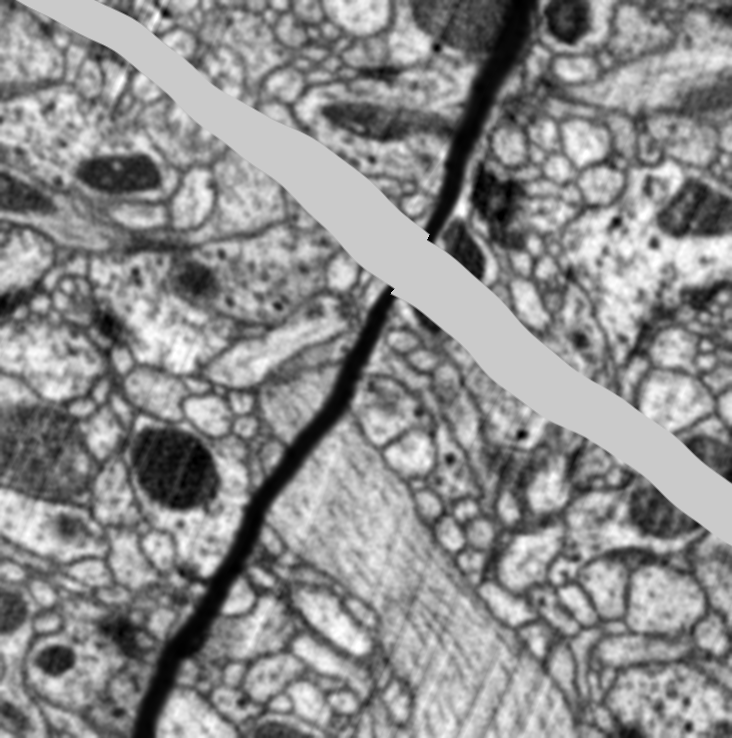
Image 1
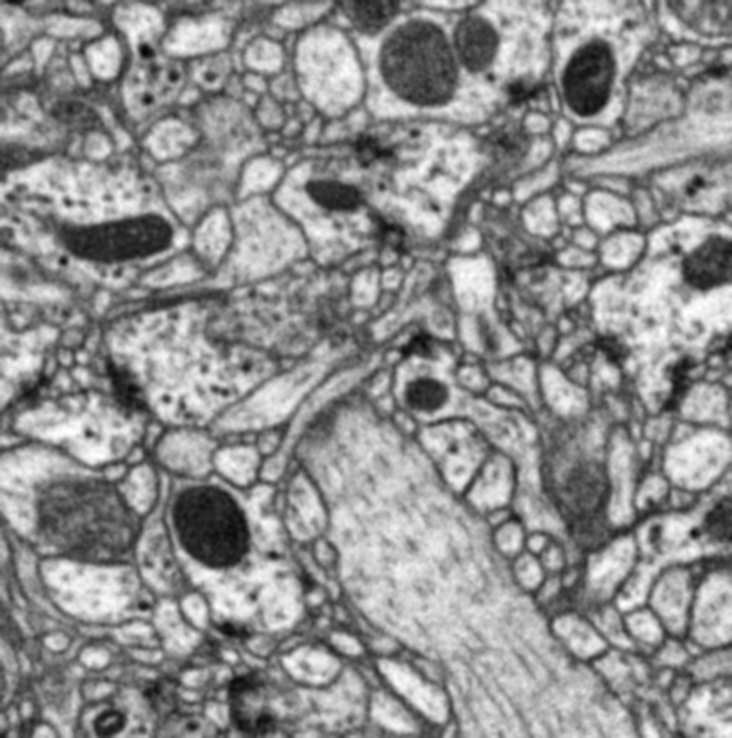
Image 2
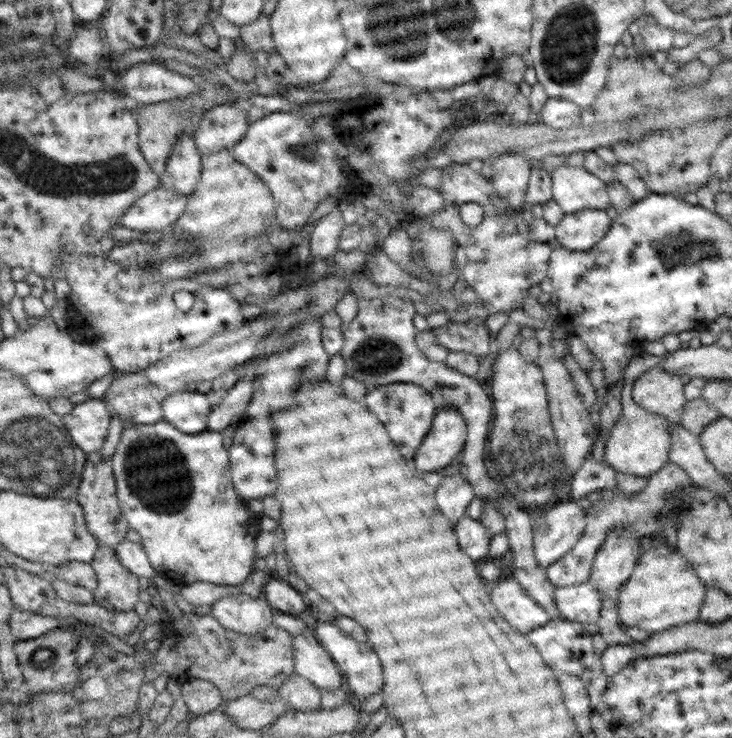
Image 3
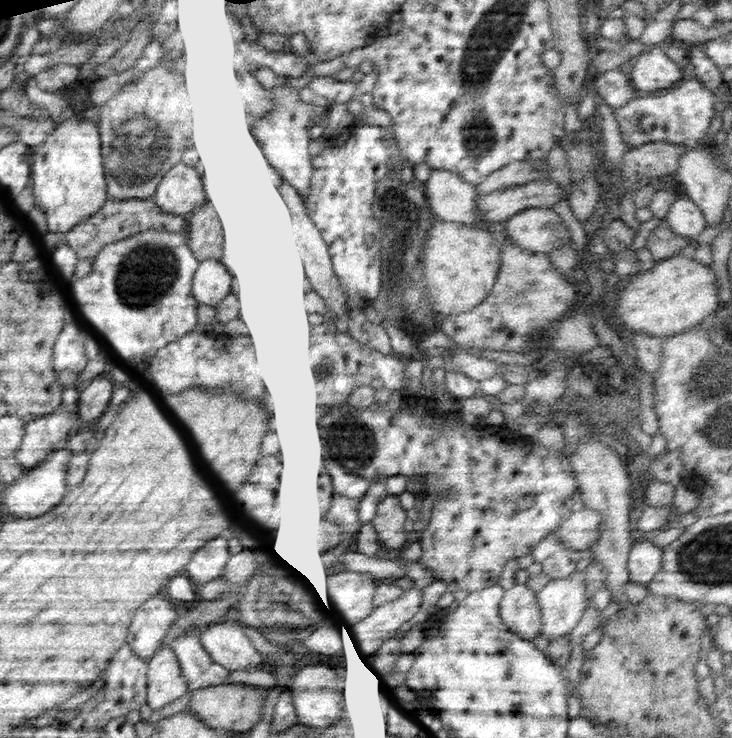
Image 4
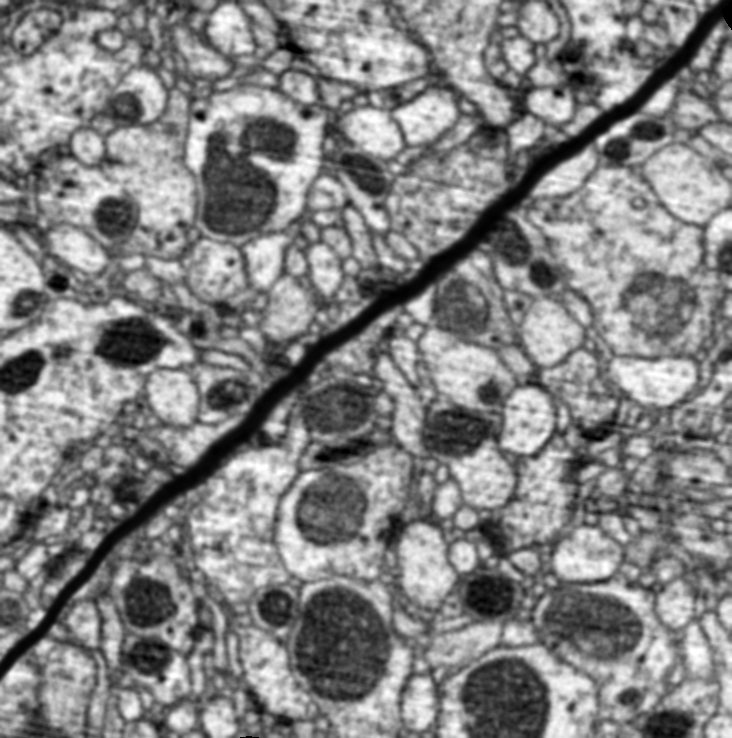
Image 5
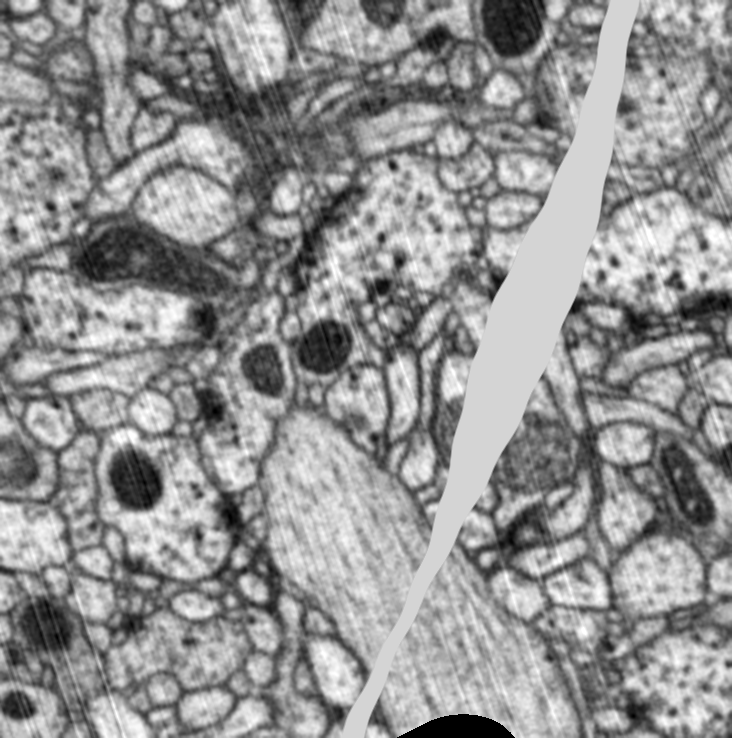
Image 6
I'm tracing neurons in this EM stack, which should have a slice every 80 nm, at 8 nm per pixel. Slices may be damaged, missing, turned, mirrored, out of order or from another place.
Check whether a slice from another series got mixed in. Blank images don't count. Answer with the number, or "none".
5

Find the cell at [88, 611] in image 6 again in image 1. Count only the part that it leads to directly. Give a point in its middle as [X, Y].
[130, 570]

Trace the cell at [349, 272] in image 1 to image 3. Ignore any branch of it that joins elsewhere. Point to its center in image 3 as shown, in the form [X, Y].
[323, 241]

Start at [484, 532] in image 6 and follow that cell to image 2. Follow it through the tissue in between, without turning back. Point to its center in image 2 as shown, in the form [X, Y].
[528, 571]

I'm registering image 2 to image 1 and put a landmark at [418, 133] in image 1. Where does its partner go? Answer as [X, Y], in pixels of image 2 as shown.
[391, 197]

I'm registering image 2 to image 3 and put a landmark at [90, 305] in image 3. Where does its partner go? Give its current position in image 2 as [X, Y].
[132, 367]

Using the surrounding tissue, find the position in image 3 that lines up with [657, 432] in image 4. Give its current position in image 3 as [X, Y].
[436, 88]

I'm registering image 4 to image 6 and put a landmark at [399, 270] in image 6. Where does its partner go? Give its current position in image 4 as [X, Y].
[439, 511]

